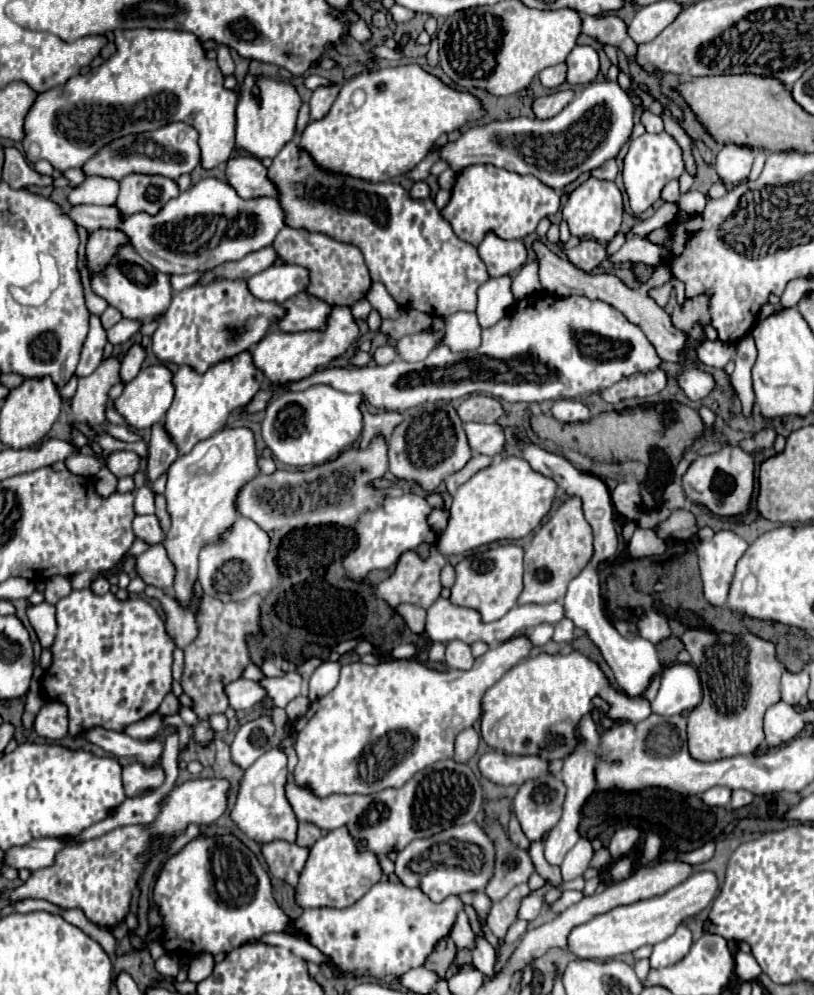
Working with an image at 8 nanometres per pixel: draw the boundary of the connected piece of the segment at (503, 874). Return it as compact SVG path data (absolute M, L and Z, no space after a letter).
M478 817L478 821L482 823L486 833L496 843L496 869L494 869L494 877L492 877L492 881L484 889L486 895L496 903L502 897L506 897L514 885L528 883L530 875L536 869L534 869L534 863L532 863L530 855L524 853L522 849L516 849L514 843L510 841L510 837L502 831L502 827L498 823L494 823L492 819L482 821L482 817Z

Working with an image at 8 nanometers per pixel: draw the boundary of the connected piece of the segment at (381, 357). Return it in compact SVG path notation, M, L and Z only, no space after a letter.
M384 345L384 347L378 347L376 351L374 351L374 355L372 355L372 359L376 361L376 365L388 365L390 361L394 361L396 359L396 349L394 347L390 347L390 345Z

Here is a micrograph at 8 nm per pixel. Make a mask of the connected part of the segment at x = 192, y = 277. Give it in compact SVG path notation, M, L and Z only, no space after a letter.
M196 271L196 273L188 273L188 275L170 275L170 285L174 291L182 291L194 283L198 283L202 279L204 271Z

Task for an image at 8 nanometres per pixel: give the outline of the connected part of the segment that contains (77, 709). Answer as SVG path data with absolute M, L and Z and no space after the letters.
M92 589L72 591L56 603L58 633L50 647L52 665L40 679L40 691L48 701L60 701L68 707L68 735L82 737L88 729L102 727L124 733L124 729L152 713L172 691L172 651L174 641L168 637L164 621L154 607L142 599L120 601L116 595L96 595Z

